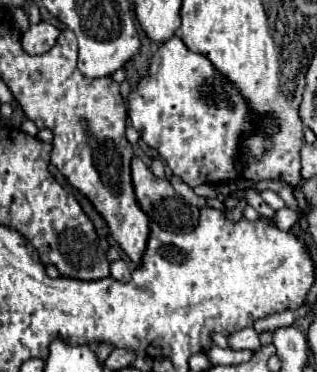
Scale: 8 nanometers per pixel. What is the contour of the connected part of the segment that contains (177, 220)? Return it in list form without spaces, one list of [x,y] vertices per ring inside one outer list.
[[[133,157],[131,163],[131,177],[133,177],[133,187],[135,187],[135,195],[139,201],[139,207],[147,213],[147,217],[151,221],[155,221],[161,229],[171,229],[173,233],[189,233],[193,231],[193,227],[197,227],[199,221],[199,209],[189,205],[173,187],[167,179],[157,179],[149,167],[139,159]]]

